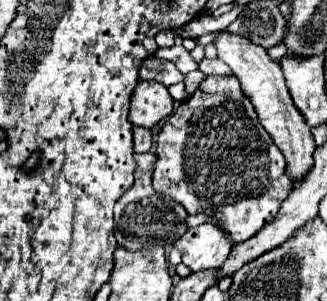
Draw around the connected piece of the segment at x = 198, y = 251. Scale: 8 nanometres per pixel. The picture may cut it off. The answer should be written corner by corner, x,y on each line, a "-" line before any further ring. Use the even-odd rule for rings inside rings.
212,223
188,229
174,247
182,253
182,263
192,271
222,267
228,259
232,243
224,237
224,231

